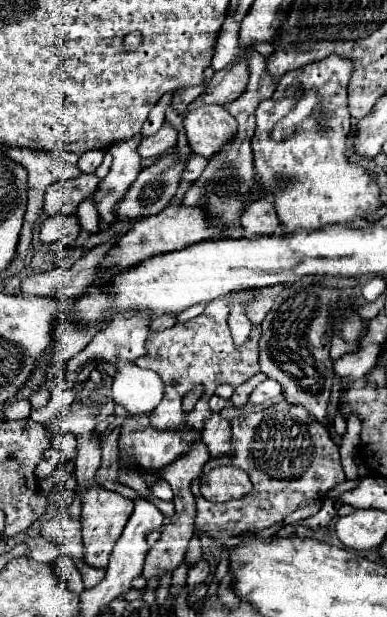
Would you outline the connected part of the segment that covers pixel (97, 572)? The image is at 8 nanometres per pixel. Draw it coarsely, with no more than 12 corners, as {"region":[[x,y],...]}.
{"region":[[75,563],[83,575],[85,587],[97,585],[105,577],[105,569]]}

